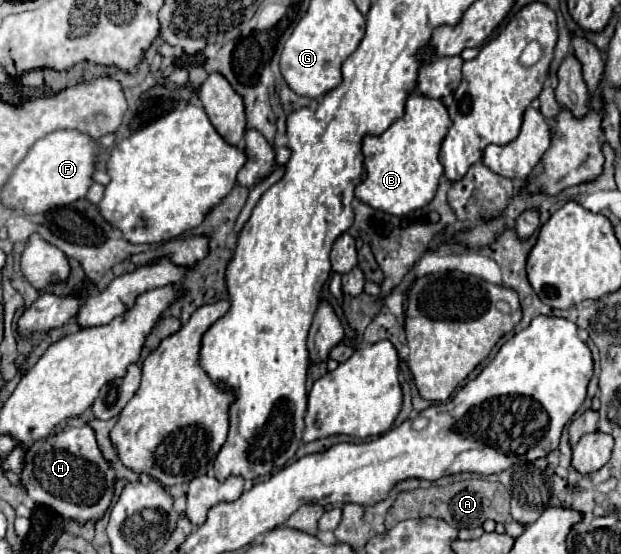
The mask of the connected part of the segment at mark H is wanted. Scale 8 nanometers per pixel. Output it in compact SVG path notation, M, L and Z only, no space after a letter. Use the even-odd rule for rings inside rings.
M89 425L67 427L57 435L35 441L25 455L21 483L27 495L37 503L49 507L65 521L97 523L111 505L115 491L115 469L103 457L95 431Z

